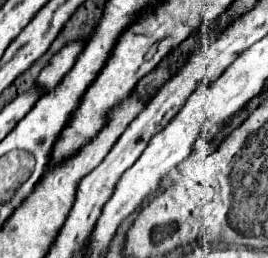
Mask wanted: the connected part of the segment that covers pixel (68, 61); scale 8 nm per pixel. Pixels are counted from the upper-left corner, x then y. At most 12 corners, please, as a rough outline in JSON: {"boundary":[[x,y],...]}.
{"boundary":[[84,42],[68,44],[40,72],[44,92],[64,78],[74,66]]}

